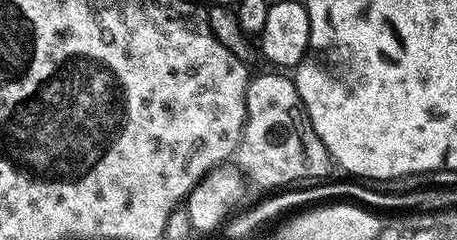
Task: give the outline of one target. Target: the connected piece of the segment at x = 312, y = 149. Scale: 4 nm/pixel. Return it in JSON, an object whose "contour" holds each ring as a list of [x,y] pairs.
{"contour":[[[272,72],[276,74],[260,74],[251,79],[248,84],[246,96],[246,120],[240,133],[240,143],[236,145],[234,155],[235,165],[241,175],[249,183],[261,186],[264,190],[275,191],[277,188],[288,188],[293,184],[304,184],[309,180],[324,180],[329,176],[328,169],[333,169],[334,163],[328,157],[324,145],[308,123],[308,115],[304,112],[304,105],[298,96],[298,88],[287,73]]]}

